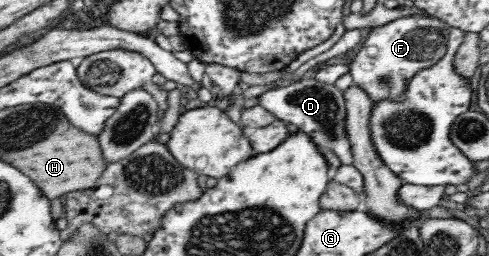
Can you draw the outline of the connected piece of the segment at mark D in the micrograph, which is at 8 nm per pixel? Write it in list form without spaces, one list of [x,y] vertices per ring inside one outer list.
[[[302,78],[286,87],[266,90],[257,97],[257,105],[271,113],[275,119],[297,125],[314,138],[320,149],[340,157],[342,165],[352,163],[352,151],[345,133],[345,101],[343,91],[333,85],[318,83],[315,79]]]

